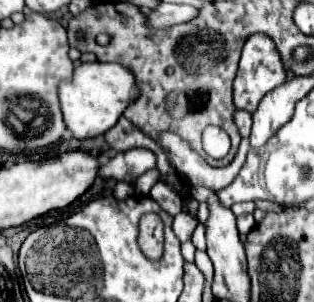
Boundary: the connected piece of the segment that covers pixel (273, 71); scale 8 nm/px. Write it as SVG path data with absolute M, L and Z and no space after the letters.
M263 33L251 35L245 41L245 47L243 47L243 53L241 53L241 61L239 61L239 71L237 71L237 77L233 81L233 101L235 101L235 107L253 113L259 107L257 103L261 101L261 97L265 97L271 89L283 85L285 81L287 81L285 69L283 69L281 57L279 57L271 37L267 37Z

